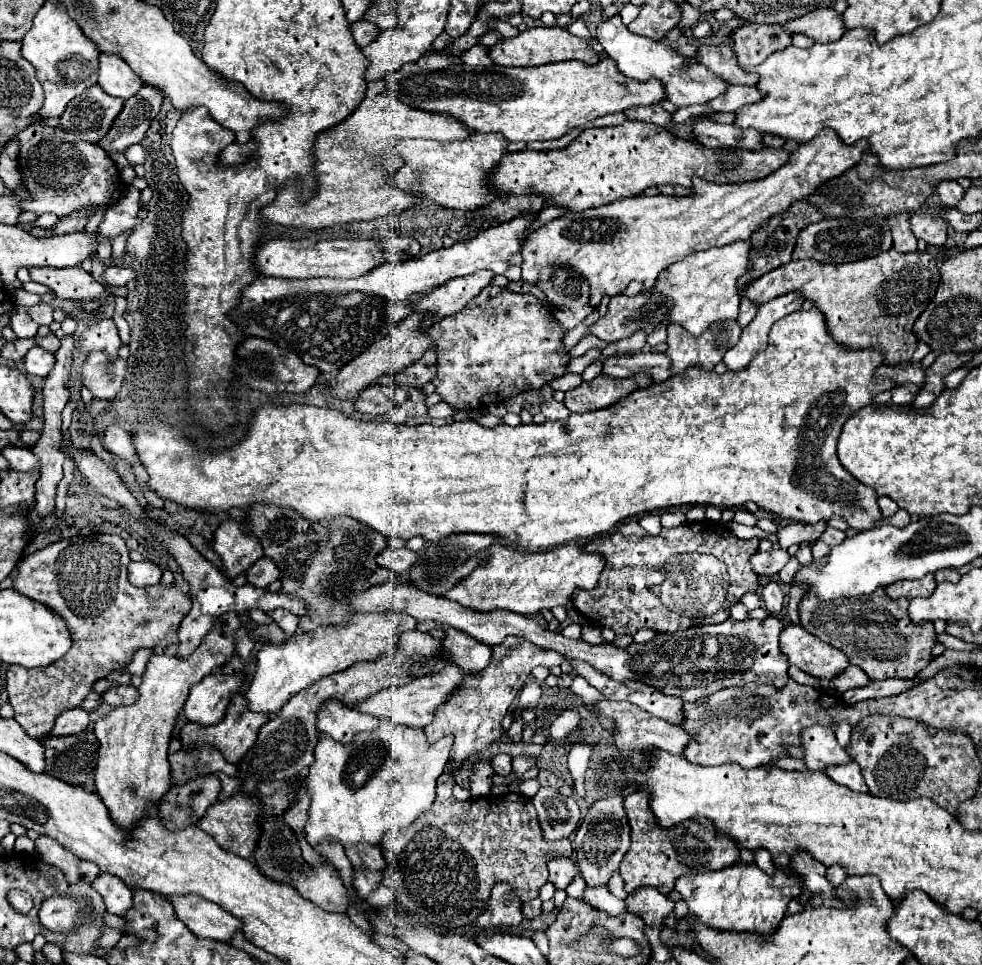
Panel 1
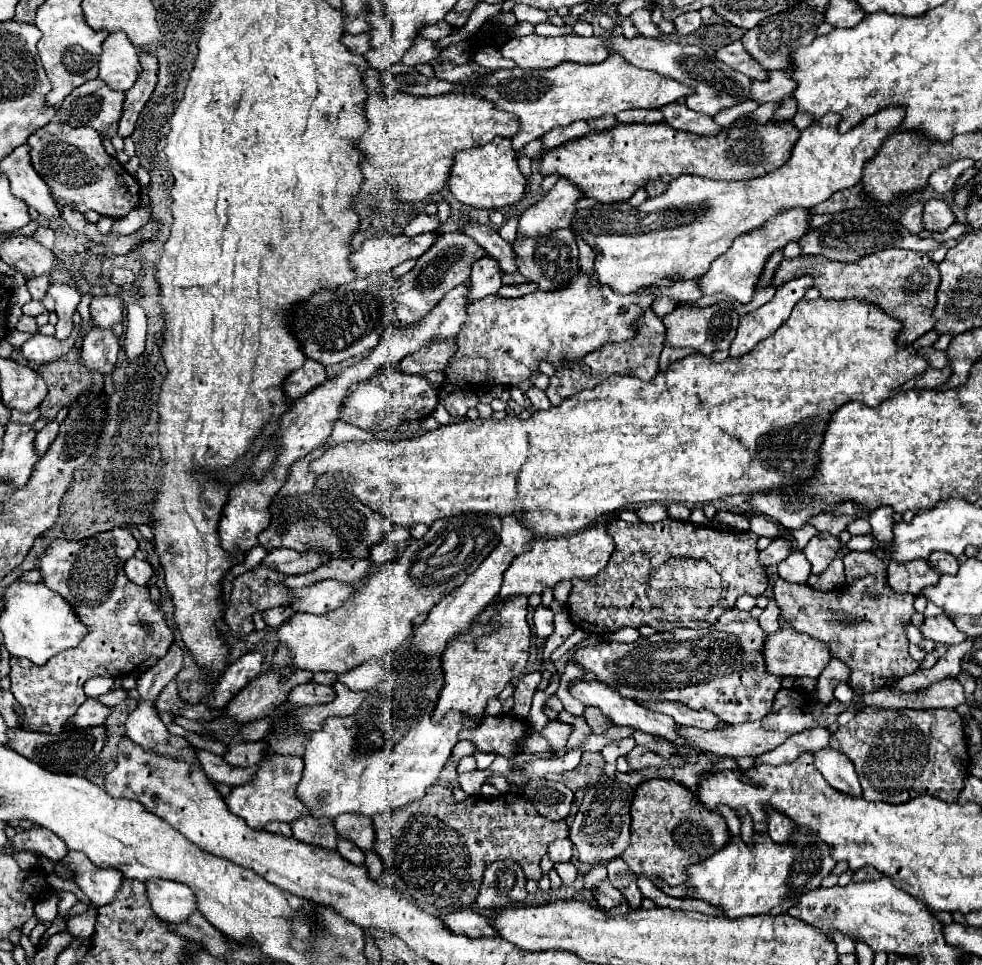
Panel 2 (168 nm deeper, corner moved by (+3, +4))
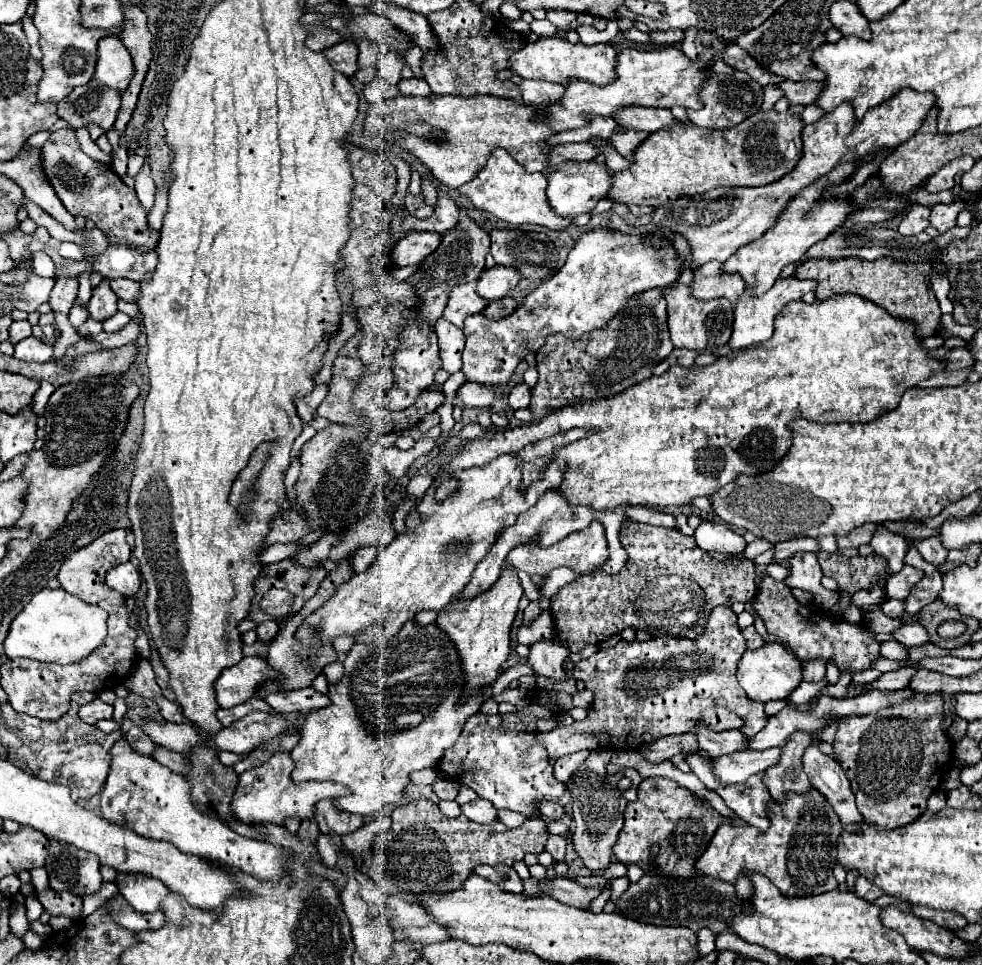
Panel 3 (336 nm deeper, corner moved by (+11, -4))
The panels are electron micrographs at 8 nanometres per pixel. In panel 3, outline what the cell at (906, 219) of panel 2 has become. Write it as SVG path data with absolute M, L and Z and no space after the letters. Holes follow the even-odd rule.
M914 204L904 216L902 216L902 222L898 226L898 232L902 236L914 236L914 234L920 234L924 232L928 226L930 226L930 208L928 206L922 206L922 204Z

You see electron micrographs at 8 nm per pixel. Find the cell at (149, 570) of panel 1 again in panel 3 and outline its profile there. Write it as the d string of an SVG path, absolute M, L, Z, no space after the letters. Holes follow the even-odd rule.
M124 562L106 574L106 586L124 596L134 596L140 590L140 572L132 562Z

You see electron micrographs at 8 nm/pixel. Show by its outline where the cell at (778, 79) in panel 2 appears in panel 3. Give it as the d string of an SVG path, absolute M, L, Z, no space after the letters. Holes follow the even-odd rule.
M784 80L778 84L784 90L784 96L790 100L790 104L802 104L808 106L816 102L818 94L822 92L822 82L816 80L806 80L806 82L794 82L794 80Z

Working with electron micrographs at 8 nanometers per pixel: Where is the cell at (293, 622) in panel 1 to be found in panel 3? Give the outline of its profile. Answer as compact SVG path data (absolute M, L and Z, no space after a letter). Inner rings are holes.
M276 620L262 622L262 624L258 624L258 628L256 628L256 634L258 634L258 640L260 640L260 642L270 642L270 640L274 640L276 632L278 632L278 622L276 622Z

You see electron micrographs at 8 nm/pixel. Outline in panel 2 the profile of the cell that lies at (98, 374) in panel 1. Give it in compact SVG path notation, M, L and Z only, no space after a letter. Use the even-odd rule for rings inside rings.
M92 326L82 342L82 362L88 374L108 376L116 364L120 344L112 330Z

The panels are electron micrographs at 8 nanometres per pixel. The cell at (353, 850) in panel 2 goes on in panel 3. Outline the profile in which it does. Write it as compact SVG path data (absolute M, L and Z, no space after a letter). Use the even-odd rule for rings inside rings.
M320 834L316 840L316 848L328 868L334 868L338 862L338 852L342 852L342 840L338 834Z

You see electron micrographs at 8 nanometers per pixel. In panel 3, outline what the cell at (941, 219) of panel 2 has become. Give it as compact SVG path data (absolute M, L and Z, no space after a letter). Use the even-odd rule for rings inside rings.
M954 200L952 204L936 204L936 206L932 206L930 224L938 232L946 232L956 226L956 218L964 208L966 208L966 204L962 200Z

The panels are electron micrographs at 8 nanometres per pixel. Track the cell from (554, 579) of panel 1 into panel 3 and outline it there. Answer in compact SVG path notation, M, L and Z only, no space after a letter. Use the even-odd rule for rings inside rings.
M592 520L588 528L580 530L580 532L572 532L570 536L566 536L564 540L548 546L548 548L540 548L536 542L528 542L528 544L522 544L522 546L516 546L508 556L506 556L506 564L512 566L514 570L526 570L532 580L536 584L542 582L542 578L554 570L554 568L560 568L560 566L566 566L566 568L572 568L576 572L582 572L582 574L592 574L596 568L600 568L604 562L608 560L608 542L606 542L606 534L604 534L604 528L598 520Z

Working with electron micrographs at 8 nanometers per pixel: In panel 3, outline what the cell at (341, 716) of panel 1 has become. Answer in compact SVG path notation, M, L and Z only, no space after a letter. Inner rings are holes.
M306 686L306 688L296 688L296 690L282 690L280 692L274 692L270 696L264 698L276 712L312 712L312 710L320 710L320 708L326 708L330 704L328 696L326 694L320 694L316 692L312 686Z

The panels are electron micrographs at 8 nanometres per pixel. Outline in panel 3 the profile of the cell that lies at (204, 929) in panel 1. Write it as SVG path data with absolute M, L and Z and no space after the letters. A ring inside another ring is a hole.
M118 874L116 886L118 886L118 892L138 912L160 910L162 898L170 892L166 884L162 884L162 880L156 880L146 874Z

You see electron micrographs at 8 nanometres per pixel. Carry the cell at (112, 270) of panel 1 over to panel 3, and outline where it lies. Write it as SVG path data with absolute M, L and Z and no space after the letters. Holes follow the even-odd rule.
M112 280L112 288L124 302L138 302L140 298L140 284L134 280Z

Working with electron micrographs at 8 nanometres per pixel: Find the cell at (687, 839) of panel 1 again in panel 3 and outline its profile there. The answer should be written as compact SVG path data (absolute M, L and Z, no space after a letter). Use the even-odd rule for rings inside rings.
M646 778L638 786L638 800L624 810L624 826L614 844L614 854L622 864L638 864L642 870L652 870L650 846L660 846L656 870L666 876L690 878L696 874L696 860L708 848L716 828L728 822L708 802L698 800L692 792L668 778Z

